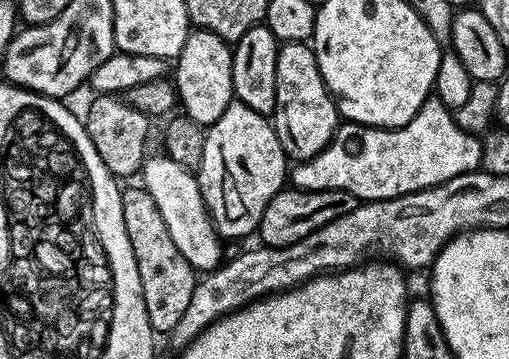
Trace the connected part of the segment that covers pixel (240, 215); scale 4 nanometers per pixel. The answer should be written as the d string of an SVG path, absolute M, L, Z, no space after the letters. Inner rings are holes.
M233 100L226 111L214 122L207 126L204 138L206 147L202 151L202 163L198 170L200 194L204 200L209 218L215 232L221 238L248 237L260 228L260 220L274 195L286 185L286 174L290 169L289 158L284 156L284 148L276 134L276 128L265 114L246 107L246 103Z

